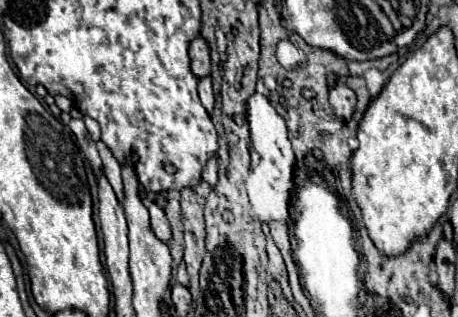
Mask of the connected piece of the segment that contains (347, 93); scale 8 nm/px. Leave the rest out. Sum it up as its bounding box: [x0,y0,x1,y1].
[330,83,356,121]

